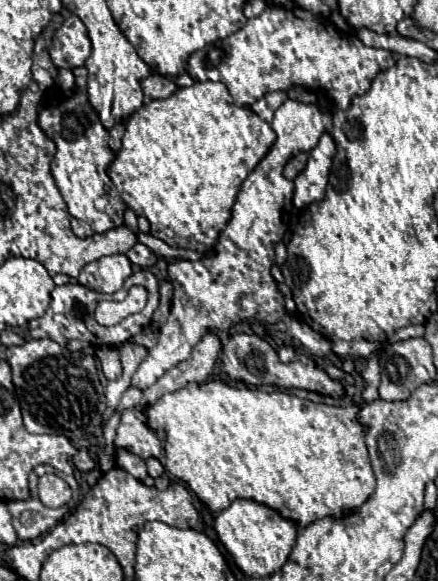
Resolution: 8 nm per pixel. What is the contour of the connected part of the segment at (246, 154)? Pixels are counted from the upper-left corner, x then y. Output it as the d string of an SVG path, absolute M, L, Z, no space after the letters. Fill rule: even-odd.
M194 82L188 88L178 88L164 100L144 102L144 106L128 118L122 148L106 172L127 207L132 211L135 208L138 216L148 218L152 236L170 246L190 248L204 254L218 242L220 232L230 220L242 182L266 156L274 140L276 134L270 124L252 110L236 106L222 82Z

